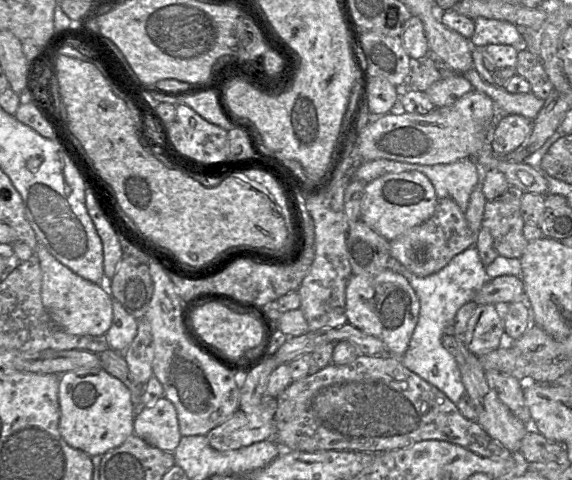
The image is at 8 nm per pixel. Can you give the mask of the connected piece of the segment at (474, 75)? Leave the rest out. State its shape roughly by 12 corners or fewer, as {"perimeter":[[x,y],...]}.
{"perimeter":[[472,68],[462,74],[473,90],[489,96],[500,115],[533,121],[545,101],[534,94],[512,94],[485,82]]}

